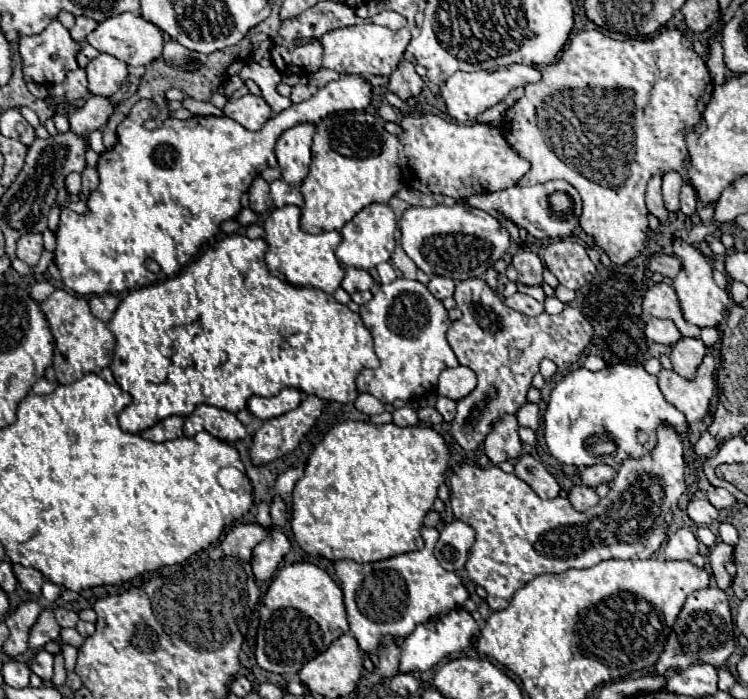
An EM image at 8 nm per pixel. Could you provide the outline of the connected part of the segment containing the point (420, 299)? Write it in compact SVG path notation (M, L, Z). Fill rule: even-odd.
M400 277L388 285L380 285L372 301L360 305L360 317L374 337L374 351L380 359L378 369L360 371L356 379L360 393L370 393L382 403L418 399L436 391L442 369L458 365L446 341L446 331L452 325L448 311L420 281Z

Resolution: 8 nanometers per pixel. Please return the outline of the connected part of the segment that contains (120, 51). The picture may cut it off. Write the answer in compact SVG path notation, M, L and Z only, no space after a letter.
M122 13L116 17L110 17L106 21L102 21L90 35L88 35L88 43L108 55L114 55L116 59L124 61L130 67L138 67L138 65L150 65L152 61L156 61L162 55L162 47L164 47L164 35L162 31L146 21L142 15L138 13Z

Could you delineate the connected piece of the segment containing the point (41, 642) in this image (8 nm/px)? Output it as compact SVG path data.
M44 609L38 617L38 621L34 623L34 627L30 629L30 639L28 639L28 647L30 649L42 649L48 641L58 639L60 637L60 625L56 623L54 611L52 609Z

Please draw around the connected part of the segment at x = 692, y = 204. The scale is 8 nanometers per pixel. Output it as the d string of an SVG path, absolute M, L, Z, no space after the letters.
M684 185L680 193L680 211L684 215L692 215L696 211L696 191L692 185Z

